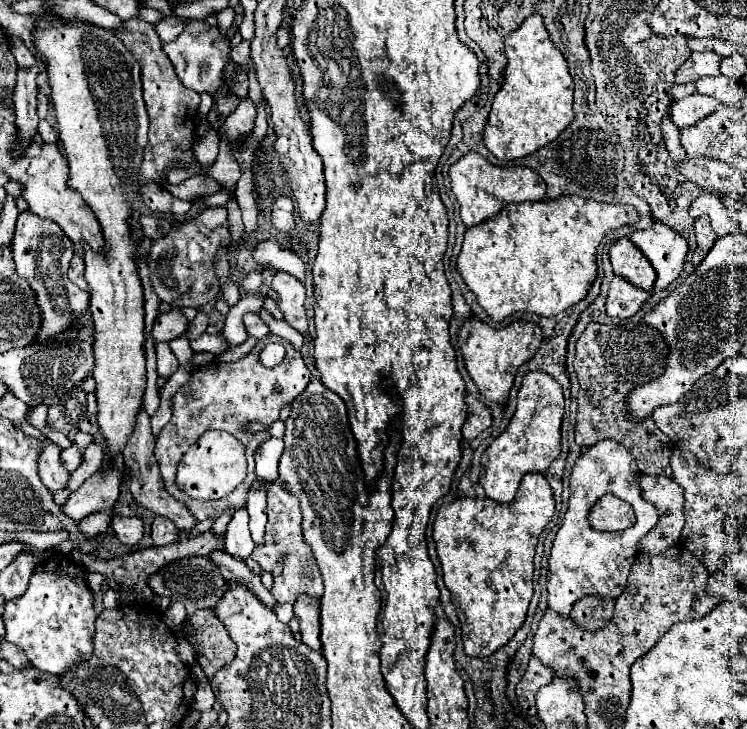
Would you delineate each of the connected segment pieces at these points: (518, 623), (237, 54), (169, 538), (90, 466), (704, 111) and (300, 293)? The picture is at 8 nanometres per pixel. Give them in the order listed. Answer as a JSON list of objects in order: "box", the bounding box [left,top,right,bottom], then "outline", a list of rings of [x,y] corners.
[{"box":[434,473,554,657],"outline":[[[526,473],[520,483],[520,493],[512,503],[496,503],[492,499],[456,499],[438,509],[434,519],[434,543],[442,565],[444,585],[454,597],[454,605],[462,623],[464,653],[468,657],[488,657],[522,627],[532,597],[534,553],[544,527],[554,515],[552,487],[540,473]]]},{"box":[231,40,251,72],"outline":[[[242,40],[242,42],[231,51],[232,60],[239,64],[248,72],[248,63],[250,61],[250,44],[251,41]]]},{"box":[152,517,180,545],"outline":[[[156,517],[152,523],[152,541],[154,545],[170,545],[176,543],[180,537],[180,531],[176,529],[176,525],[170,519],[164,517]]]},{"box":[68,443,104,491],"outline":[[[90,443],[84,451],[82,465],[70,475],[68,491],[76,491],[88,477],[92,477],[92,473],[96,473],[102,467],[102,461],[104,461],[104,449],[98,443]]]},{"box":[670,93,720,129],"outline":[[[694,93],[690,97],[684,97],[680,101],[674,101],[670,107],[670,119],[678,129],[690,127],[704,119],[706,115],[712,115],[720,107],[720,101]]]},{"box":[272,271,314,345],"outline":[[[278,271],[272,279],[272,287],[280,297],[278,307],[284,313],[284,319],[304,335],[308,345],[312,345],[314,339],[310,335],[310,325],[304,311],[304,285],[298,279],[294,279],[290,273]]]}]

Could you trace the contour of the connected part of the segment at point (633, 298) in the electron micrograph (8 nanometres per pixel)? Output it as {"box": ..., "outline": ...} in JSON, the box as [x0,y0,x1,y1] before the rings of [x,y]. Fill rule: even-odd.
{"box":[606,277,650,319],"outline":[[[614,277],[610,283],[608,299],[606,299],[606,313],[610,317],[626,319],[636,315],[650,299],[650,293],[640,291],[632,283],[626,283],[622,277]]]}

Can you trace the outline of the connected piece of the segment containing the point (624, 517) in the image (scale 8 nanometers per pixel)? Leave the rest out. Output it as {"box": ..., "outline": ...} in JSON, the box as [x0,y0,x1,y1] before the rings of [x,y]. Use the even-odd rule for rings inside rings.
{"box":[588,495,632,531],"outline":[[[604,495],[594,503],[588,521],[600,531],[622,531],[632,525],[632,507],[614,495]]]}

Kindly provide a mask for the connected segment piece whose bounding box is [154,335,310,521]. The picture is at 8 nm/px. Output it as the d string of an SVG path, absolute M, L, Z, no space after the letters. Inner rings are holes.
M268 335L266 339L258 341L256 347L246 357L242 357L242 359L238 359L234 363L208 363L208 365L194 367L192 373L190 373L188 383L184 383L176 391L176 395L172 397L172 419L160 431L158 441L156 441L156 449L154 449L154 457L158 461L158 465L160 465L160 473L162 473L166 491L172 497L184 501L198 521L204 521L204 519L208 519L212 515L220 517L220 513L224 513L228 507L234 507L234 509L244 507L246 493L248 493L248 489L250 489L250 485L252 485L252 481L256 477L254 475L254 449L258 445L262 445L270 437L268 431L260 431L256 435L246 433L244 431L246 423L248 421L260 421L266 427L272 425L278 419L278 413L280 413L282 405L286 401L294 401L294 397L306 389L308 381L310 381L310 371L308 371L308 367L304 363L302 355L286 339L282 339L278 335ZM272 341L284 345L286 357L278 367L266 369L260 363L260 353ZM208 429L226 431L226 433L234 435L246 447L246 461L248 461L246 479L236 487L236 491L232 491L228 497L224 497L220 501L198 501L198 499L188 497L184 491L180 491L176 487L176 467L178 467L182 455Z

